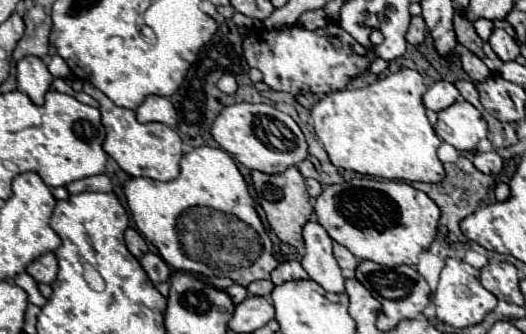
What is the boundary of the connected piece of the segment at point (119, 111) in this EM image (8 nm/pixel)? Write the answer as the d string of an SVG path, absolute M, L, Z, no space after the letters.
M82 82L84 92L88 92L90 96L94 96L100 104L100 112L102 112L102 124L106 128L106 140L104 140L104 148L106 152L120 164L120 168L130 174L130 176L146 176L152 180L174 180L180 172L178 162L182 158L182 140L176 134L176 130L172 130L166 124L160 122L148 122L148 124L140 124L136 120L136 112L128 110L128 108L118 108L106 94L102 94L98 88L94 88L90 82Z

